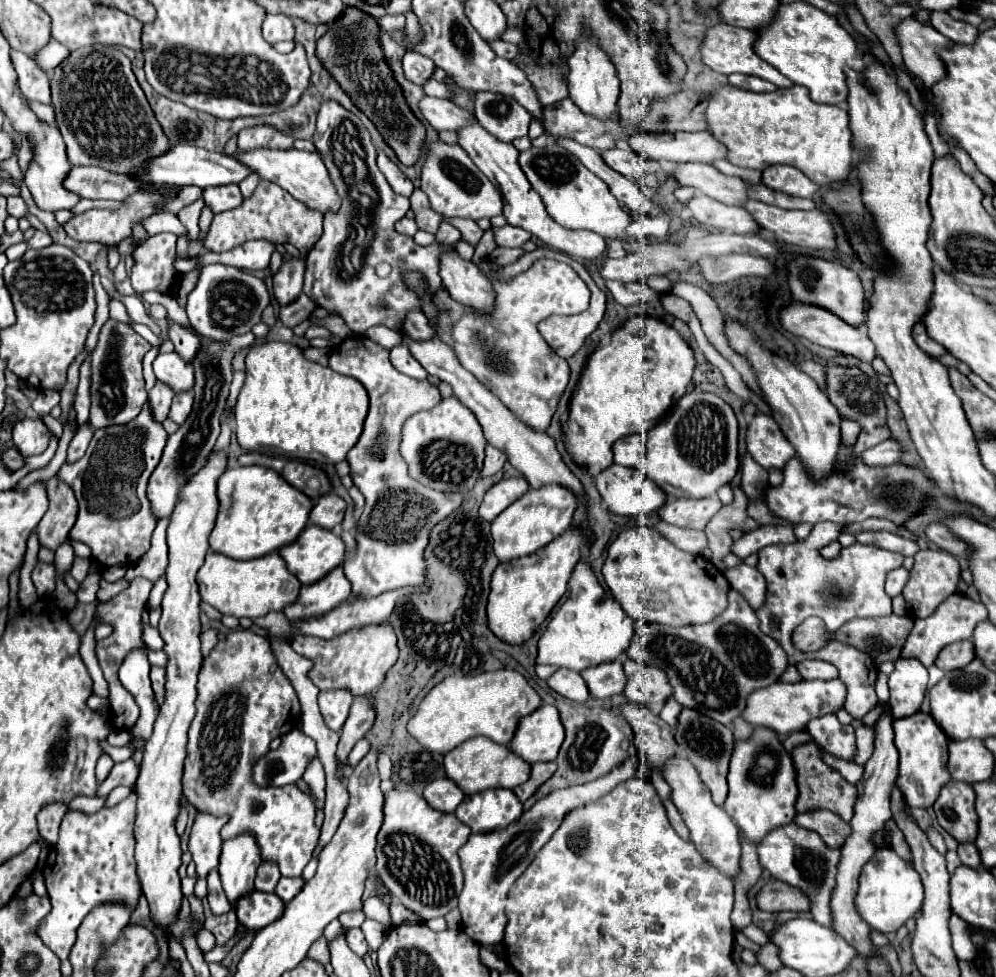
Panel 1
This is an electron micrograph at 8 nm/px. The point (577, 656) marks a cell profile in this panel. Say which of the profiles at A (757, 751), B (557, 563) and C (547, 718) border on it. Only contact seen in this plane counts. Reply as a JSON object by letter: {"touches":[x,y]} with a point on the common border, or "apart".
{"A":"apart","B":{"touches":[571,572]},"C":"apart"}

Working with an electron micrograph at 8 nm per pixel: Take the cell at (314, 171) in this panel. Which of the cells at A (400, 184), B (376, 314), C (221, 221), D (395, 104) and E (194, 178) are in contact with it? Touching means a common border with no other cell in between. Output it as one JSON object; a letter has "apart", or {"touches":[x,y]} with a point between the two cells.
{"A":"apart","B":{"touches":[331,181]},"C":{"touches":[292,195]},"D":"apart","E":{"touches":[244,164]}}

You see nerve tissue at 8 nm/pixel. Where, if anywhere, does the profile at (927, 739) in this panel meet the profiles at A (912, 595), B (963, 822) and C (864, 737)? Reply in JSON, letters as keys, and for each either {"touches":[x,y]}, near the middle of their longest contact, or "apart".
{"A":"apart","B":{"touches":[938,793]},"C":"apart"}

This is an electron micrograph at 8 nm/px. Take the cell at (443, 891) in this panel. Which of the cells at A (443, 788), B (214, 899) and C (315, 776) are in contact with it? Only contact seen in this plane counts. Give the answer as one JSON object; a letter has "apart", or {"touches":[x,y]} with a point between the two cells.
{"A":{"touches":[434,808]},"B":"apart","C":"apart"}

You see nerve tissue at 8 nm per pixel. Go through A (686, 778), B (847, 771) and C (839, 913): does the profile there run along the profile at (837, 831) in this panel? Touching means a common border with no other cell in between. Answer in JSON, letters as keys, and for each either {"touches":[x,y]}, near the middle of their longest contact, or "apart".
{"A":"apart","B":"apart","C":{"touches":[847,836]}}

